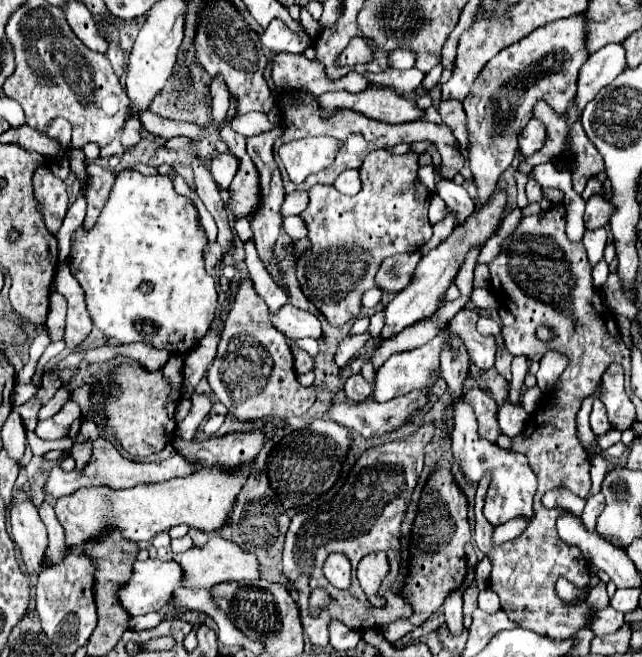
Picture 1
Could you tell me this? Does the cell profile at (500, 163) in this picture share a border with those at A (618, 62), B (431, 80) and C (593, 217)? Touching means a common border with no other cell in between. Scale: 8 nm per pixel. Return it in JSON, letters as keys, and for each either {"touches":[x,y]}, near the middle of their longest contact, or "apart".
{"A":{"touches":[578,76]},"B":"apart","C":"apart"}

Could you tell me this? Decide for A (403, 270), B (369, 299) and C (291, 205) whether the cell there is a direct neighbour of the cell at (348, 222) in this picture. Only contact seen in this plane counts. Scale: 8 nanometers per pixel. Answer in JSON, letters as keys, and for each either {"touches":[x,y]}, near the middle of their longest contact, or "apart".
{"A":{"touches":[390,256]},"B":{"touches":[364,292]},"C":{"touches":[307,202]}}

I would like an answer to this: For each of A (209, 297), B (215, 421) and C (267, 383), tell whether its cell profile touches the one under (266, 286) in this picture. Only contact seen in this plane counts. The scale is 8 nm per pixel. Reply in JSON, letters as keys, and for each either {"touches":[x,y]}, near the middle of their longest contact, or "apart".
{"A":"apart","B":"apart","C":{"touches":[257,293]}}

